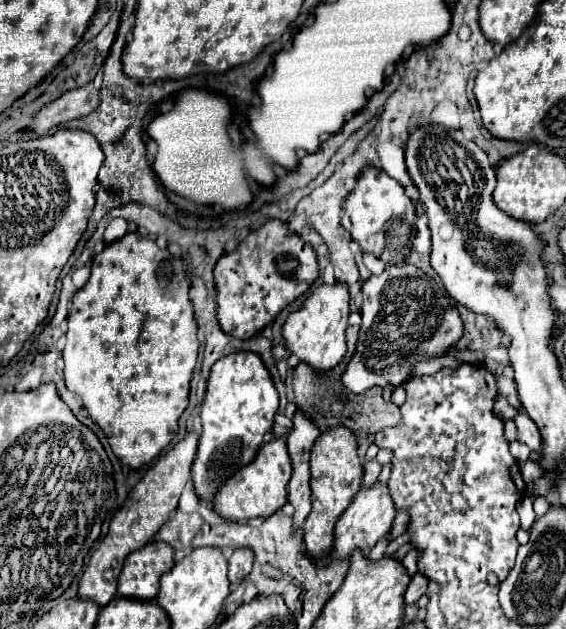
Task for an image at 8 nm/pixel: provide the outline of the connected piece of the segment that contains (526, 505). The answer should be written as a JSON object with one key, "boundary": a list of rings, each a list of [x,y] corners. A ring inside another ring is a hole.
{"boundary":[[[523,497],[519,503],[517,503],[517,513],[521,517],[521,529],[529,531],[533,521],[535,521],[535,512],[533,509],[533,501],[529,497]]]}

